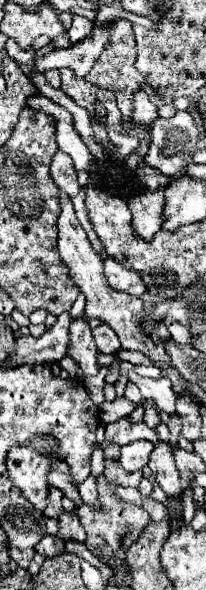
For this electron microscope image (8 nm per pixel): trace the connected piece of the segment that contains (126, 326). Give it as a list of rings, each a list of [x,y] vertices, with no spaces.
[[[64,191],[60,193],[60,205],[62,205],[62,213],[58,217],[58,251],[60,251],[60,257],[62,261],[70,267],[70,273],[72,273],[72,279],[74,283],[80,287],[80,291],[86,295],[86,315],[90,319],[100,319],[104,323],[108,323],[120,337],[120,343],[122,343],[122,349],[128,349],[128,351],[140,351],[144,355],[148,355],[154,365],[160,367],[160,363],[164,365],[164,355],[166,353],[166,347],[164,343],[160,341],[158,345],[150,339],[150,335],[142,329],[142,323],[146,319],[146,313],[144,313],[144,303],[138,299],[138,297],[130,297],[130,295],[124,295],[124,293],[118,293],[114,291],[106,279],[104,279],[104,263],[98,255],[98,251],[92,247],[92,243],[88,241],[82,225],[78,223],[76,219],[76,213],[74,213],[74,205],[70,201],[68,195],[64,195]]]

